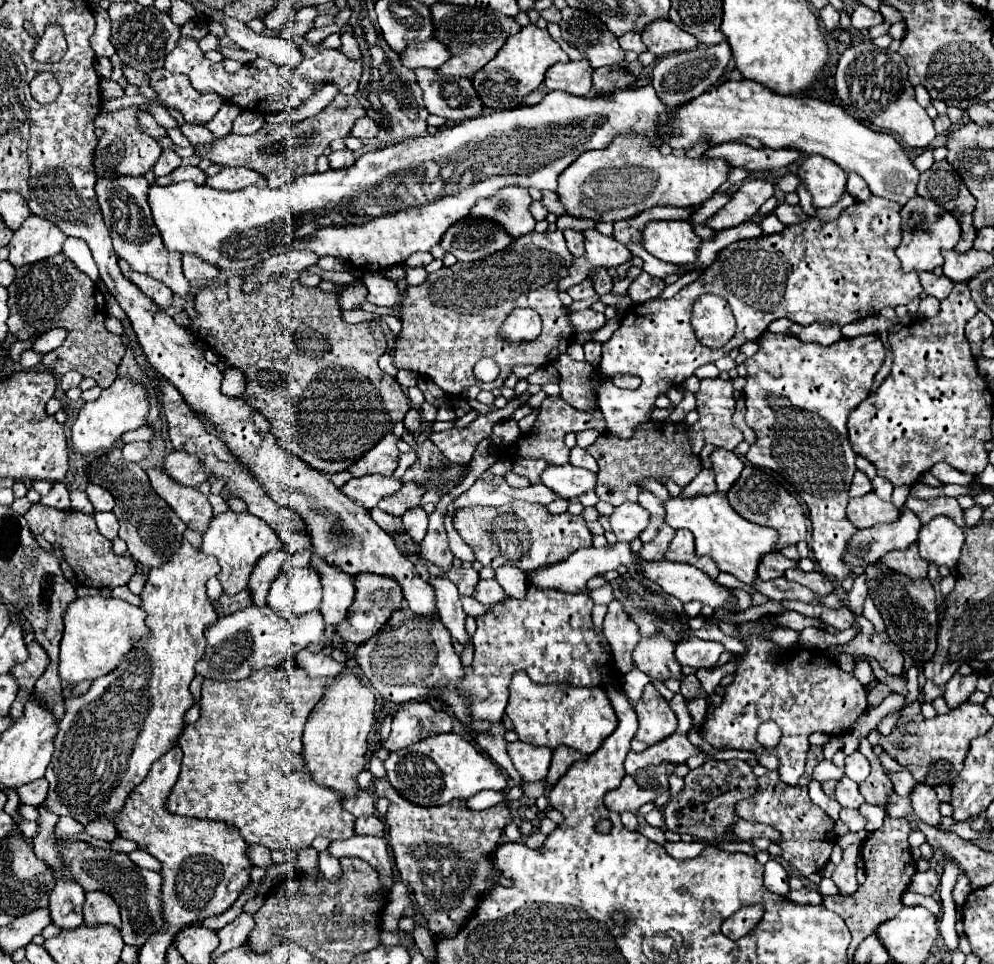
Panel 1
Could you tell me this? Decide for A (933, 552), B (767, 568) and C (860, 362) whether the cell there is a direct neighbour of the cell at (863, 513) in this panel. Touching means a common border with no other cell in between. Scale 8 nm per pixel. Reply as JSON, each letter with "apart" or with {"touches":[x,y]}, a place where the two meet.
{"A":"apart","B":"apart","C":{"touches":[848,517]}}

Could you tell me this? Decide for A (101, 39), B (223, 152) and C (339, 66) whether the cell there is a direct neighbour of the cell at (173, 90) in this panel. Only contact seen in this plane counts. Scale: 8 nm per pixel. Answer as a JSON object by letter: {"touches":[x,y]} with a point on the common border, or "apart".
{"A":"apart","B":"apart","C":{"touches":[192,85]}}

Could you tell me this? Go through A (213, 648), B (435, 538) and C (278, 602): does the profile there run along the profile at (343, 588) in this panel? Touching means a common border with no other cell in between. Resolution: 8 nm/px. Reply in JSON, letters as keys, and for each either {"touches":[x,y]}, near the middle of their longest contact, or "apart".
{"A":{"touches":[322,617]},"B":"apart","C":{"touches":[320,582]}}

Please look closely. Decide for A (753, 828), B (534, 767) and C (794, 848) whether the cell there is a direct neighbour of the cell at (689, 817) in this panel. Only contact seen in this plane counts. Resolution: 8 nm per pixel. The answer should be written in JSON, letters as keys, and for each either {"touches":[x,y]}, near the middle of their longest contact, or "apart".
{"A":{"touches":[732,825]},"B":"apart","C":{"touches":[744,799]}}

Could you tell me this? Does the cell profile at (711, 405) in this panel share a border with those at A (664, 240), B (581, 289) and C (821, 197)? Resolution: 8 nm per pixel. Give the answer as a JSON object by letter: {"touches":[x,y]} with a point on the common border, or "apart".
{"A":"apart","B":"apart","C":"apart"}

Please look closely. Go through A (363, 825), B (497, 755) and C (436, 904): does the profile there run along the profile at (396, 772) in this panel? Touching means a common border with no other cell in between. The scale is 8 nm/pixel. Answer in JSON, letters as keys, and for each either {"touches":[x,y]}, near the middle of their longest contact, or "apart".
{"A":"apart","B":{"touches":[491,759]},"C":{"touches":[416,803]}}

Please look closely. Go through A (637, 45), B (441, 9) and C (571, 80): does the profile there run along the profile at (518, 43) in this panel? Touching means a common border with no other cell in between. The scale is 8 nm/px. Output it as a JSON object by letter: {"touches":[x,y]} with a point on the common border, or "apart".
{"A":"apart","B":{"touches":[497,51]},"C":{"touches":[549,67]}}

